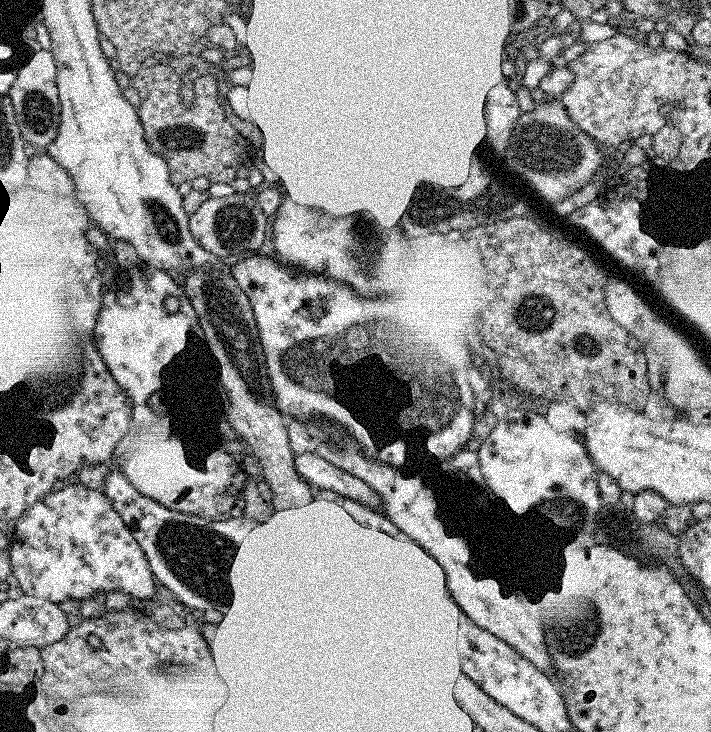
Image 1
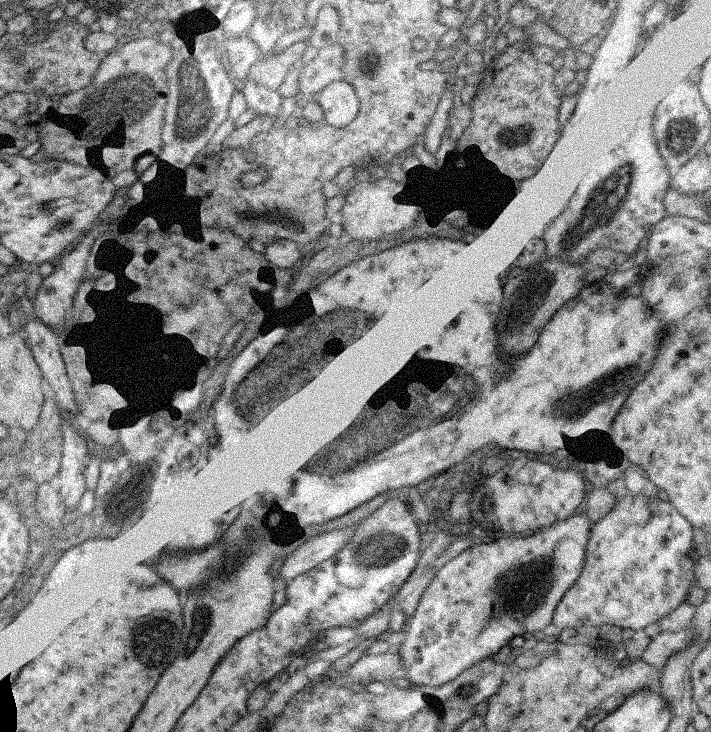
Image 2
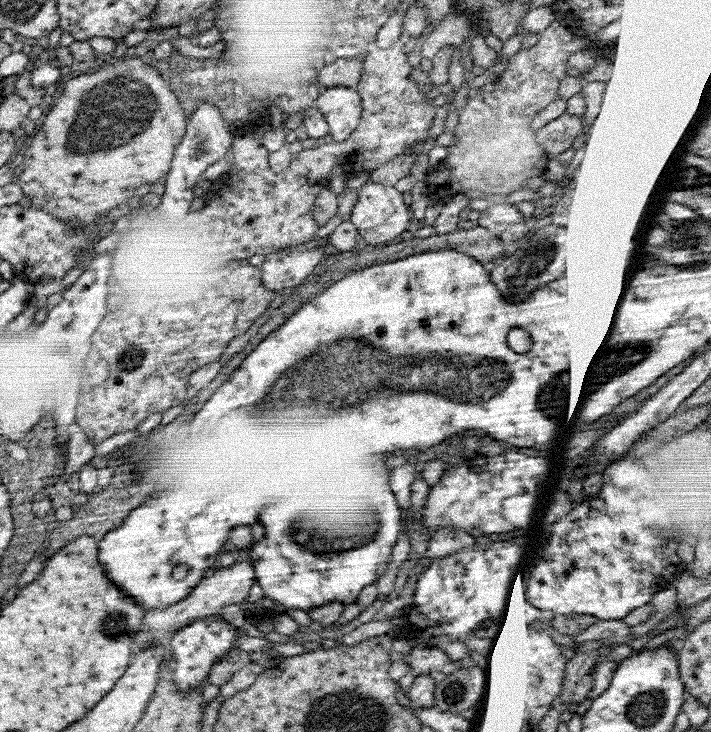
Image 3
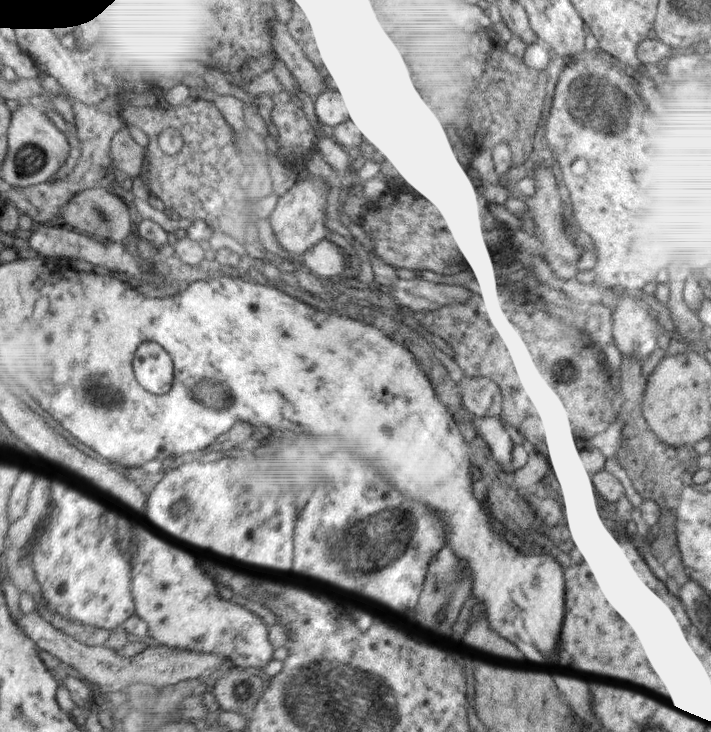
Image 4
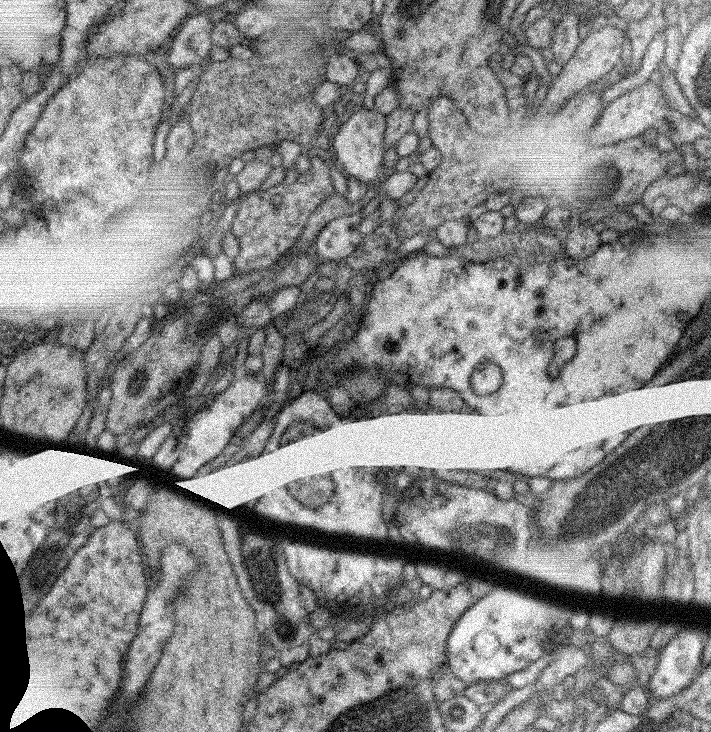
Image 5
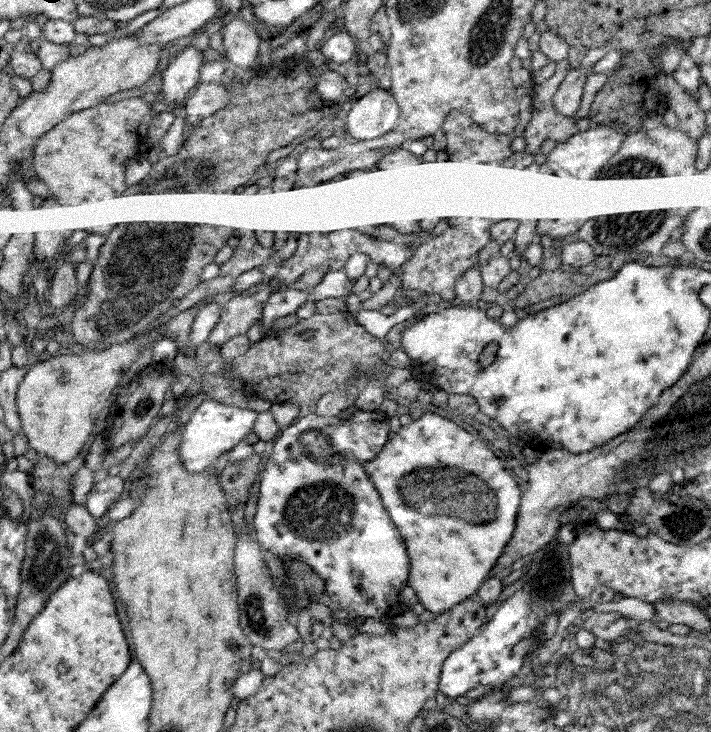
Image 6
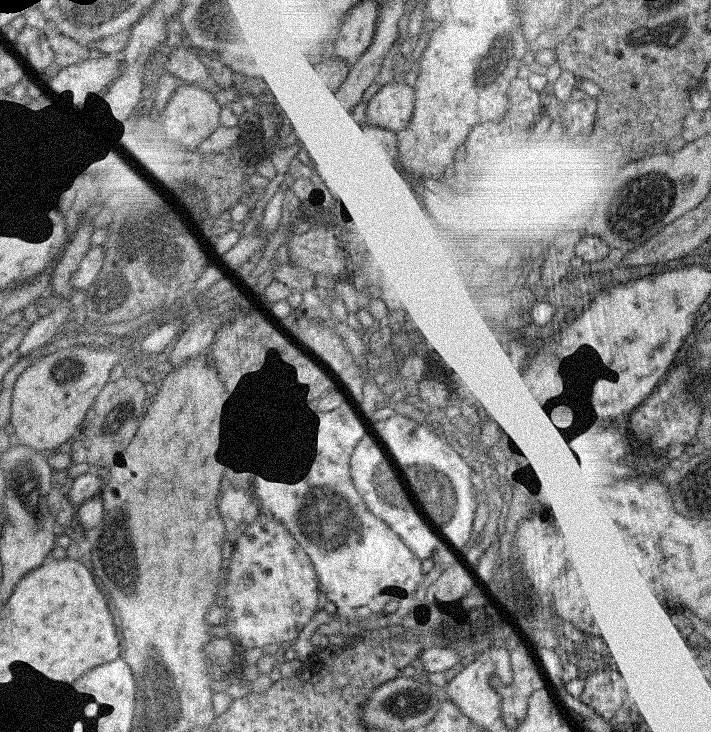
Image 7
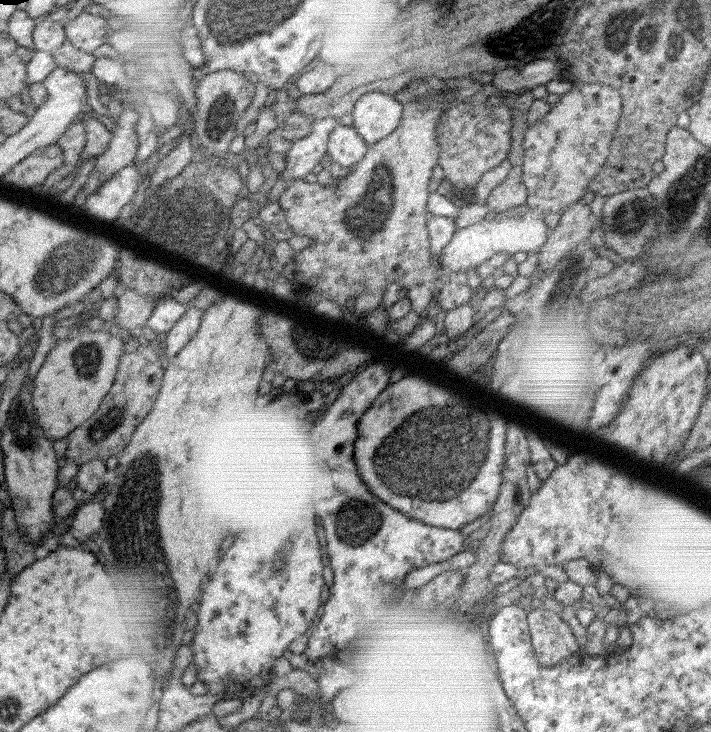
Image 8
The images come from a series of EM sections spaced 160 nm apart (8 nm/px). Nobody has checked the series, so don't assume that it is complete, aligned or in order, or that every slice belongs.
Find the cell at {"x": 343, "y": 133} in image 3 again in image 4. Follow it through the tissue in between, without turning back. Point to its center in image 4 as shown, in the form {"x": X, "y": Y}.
{"x": 332, "y": 108}

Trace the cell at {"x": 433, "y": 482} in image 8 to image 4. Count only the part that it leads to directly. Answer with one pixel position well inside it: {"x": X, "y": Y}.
{"x": 239, "y": 515}

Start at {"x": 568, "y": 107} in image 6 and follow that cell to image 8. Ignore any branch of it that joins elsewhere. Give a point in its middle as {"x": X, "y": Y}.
{"x": 509, "y": 194}

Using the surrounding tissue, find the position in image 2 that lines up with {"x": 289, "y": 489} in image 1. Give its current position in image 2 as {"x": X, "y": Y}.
{"x": 447, "y": 518}

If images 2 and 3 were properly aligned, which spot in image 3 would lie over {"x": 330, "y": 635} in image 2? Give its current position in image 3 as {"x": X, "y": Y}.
{"x": 309, "y": 623}

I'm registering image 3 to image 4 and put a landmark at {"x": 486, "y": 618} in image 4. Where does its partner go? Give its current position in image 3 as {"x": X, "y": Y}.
{"x": 183, "y": 591}

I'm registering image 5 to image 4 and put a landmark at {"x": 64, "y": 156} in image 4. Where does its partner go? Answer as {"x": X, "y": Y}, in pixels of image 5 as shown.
{"x": 621, "y": 112}

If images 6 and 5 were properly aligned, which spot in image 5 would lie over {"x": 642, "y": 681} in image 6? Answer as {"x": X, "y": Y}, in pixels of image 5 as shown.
{"x": 660, "y": 698}

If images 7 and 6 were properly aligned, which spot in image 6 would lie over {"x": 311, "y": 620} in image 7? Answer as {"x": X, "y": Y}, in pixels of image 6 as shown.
{"x": 316, "y": 628}

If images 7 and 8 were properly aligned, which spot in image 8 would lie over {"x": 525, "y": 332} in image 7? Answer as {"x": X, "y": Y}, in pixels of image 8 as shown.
{"x": 504, "y": 362}

